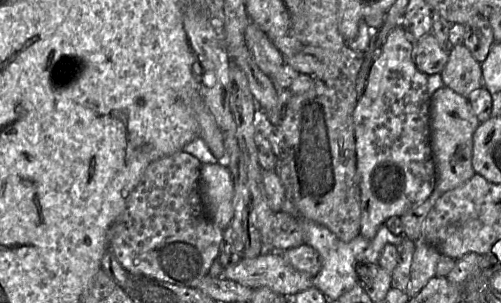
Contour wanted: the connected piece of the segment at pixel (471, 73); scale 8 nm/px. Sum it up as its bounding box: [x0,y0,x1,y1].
[440,45,483,99]

